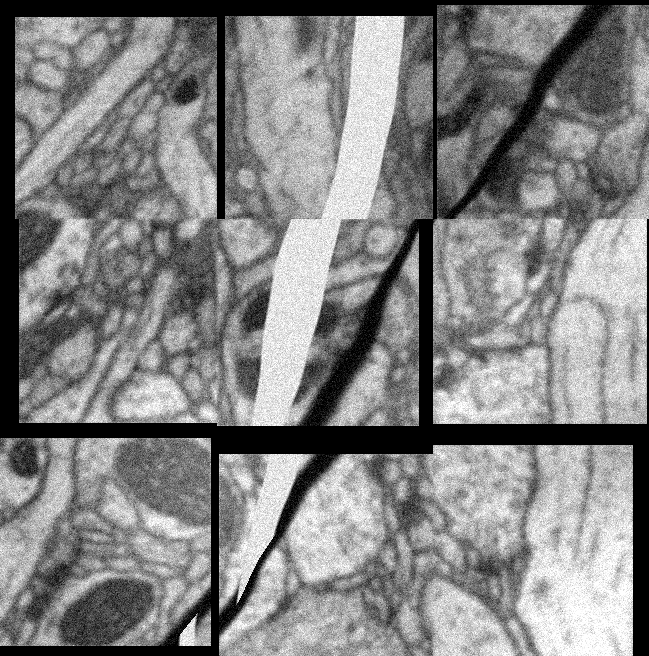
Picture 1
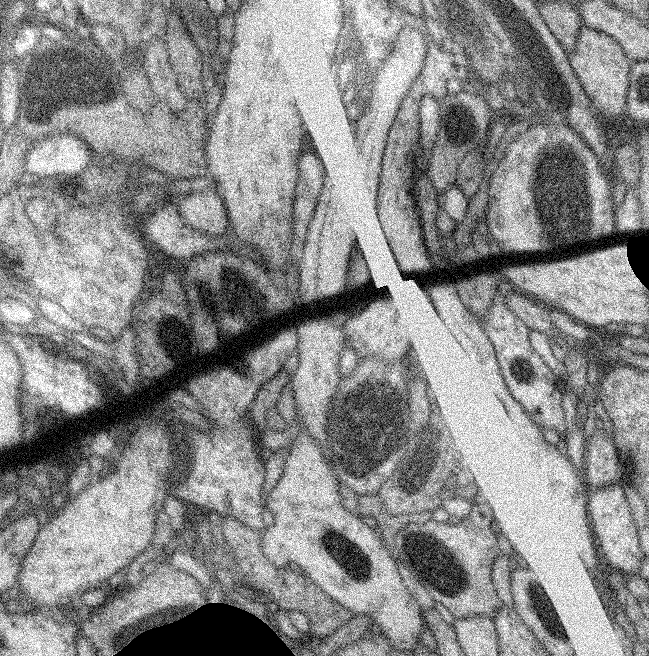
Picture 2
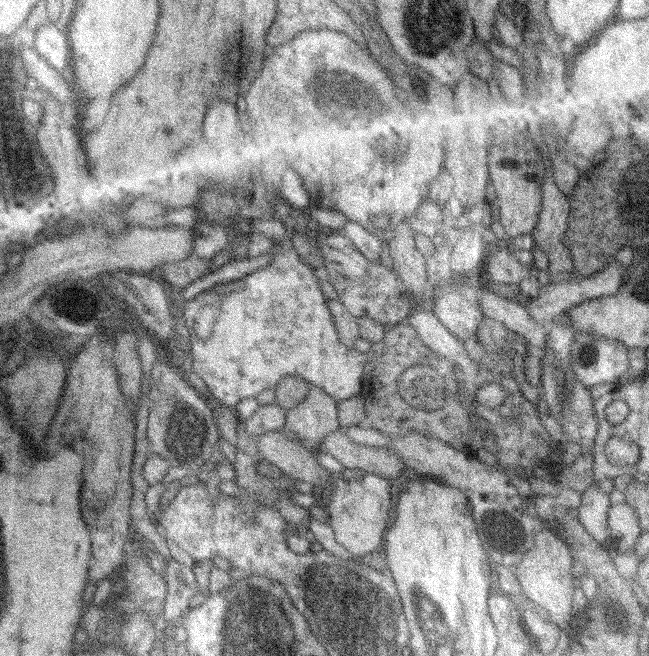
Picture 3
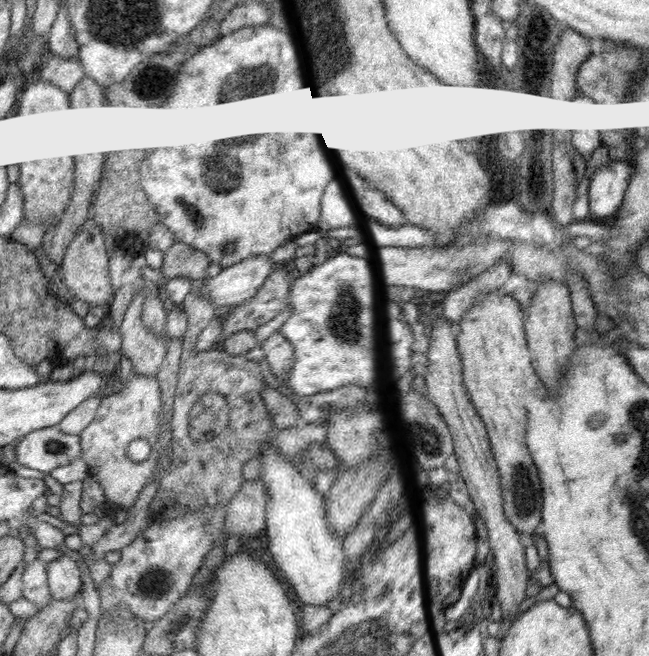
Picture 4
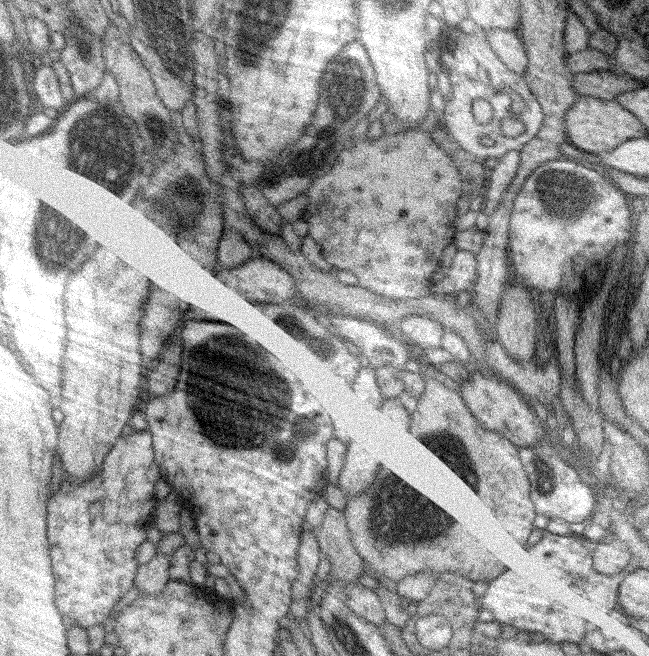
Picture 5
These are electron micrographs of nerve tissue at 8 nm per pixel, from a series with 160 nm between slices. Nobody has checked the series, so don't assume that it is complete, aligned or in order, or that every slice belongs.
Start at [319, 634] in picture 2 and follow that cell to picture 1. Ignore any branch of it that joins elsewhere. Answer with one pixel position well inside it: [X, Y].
[322, 627]

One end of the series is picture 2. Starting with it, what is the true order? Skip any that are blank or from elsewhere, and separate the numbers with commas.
2, 1, 5, 4, 3

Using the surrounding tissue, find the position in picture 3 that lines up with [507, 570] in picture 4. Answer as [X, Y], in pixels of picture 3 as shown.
[144, 577]

